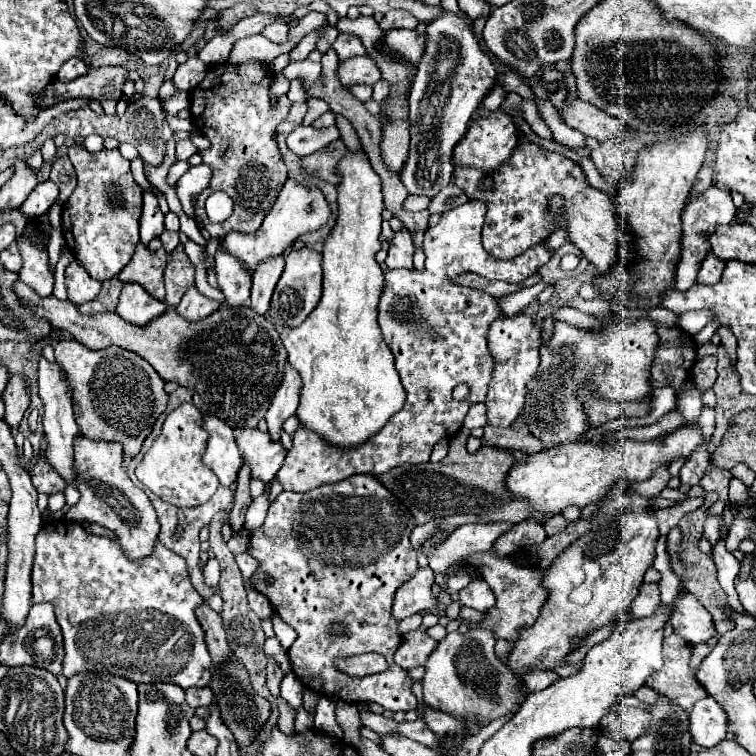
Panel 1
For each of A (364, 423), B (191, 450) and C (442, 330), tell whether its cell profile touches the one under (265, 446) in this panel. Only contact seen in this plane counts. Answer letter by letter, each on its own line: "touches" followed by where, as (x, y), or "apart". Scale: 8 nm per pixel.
A: apart
B: apart
C: touches (281, 464)

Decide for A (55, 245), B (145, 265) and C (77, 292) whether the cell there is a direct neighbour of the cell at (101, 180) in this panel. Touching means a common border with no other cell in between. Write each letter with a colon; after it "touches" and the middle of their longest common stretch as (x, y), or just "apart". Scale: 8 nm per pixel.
A: touches (63, 236)
B: touches (130, 258)
C: touches (87, 271)

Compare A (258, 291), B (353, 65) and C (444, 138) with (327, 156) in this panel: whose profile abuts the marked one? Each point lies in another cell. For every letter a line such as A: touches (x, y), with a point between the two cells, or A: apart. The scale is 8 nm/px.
A: apart
B: apart
C: apart

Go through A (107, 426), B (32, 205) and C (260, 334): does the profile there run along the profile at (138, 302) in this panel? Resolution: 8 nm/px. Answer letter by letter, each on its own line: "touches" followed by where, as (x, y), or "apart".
A: apart
B: apart
C: touches (139, 324)

